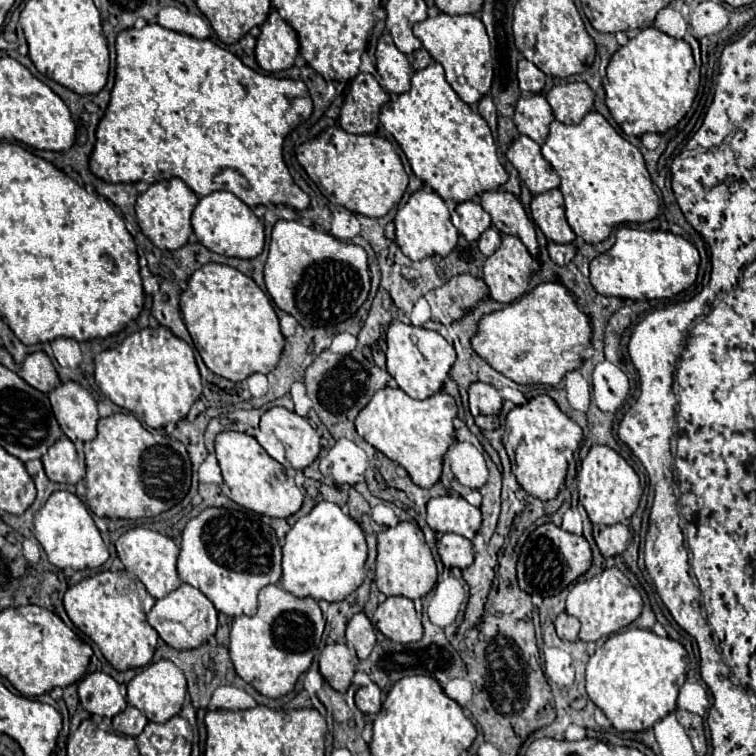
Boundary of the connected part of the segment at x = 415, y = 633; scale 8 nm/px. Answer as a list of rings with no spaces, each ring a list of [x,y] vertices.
[[[392,596],[386,598],[374,612],[374,620],[378,630],[390,638],[392,642],[408,644],[422,638],[422,622],[418,612],[414,610],[414,602],[410,598]]]

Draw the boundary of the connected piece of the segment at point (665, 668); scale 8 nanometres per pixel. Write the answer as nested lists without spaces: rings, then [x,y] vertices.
[[[626,628],[612,634],[588,660],[586,692],[618,732],[644,732],[676,710],[686,666],[688,654],[680,642],[660,638],[652,630]]]

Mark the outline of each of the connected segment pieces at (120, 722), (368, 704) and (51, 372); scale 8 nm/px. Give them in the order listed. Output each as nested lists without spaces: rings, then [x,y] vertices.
[[[128,706],[126,710],[122,710],[120,714],[114,716],[114,730],[118,734],[126,734],[132,738],[136,738],[144,730],[146,724],[148,724],[146,716],[134,706]]]
[[[376,684],[370,686],[362,686],[356,692],[356,706],[364,712],[364,714],[376,714],[382,706],[382,692]]]
[[[34,352],[30,354],[24,364],[22,364],[22,374],[20,374],[32,388],[48,394],[54,386],[60,384],[58,374],[46,356],[46,352]]]

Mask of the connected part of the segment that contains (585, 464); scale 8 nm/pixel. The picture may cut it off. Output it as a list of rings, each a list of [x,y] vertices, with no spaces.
[[[592,446],[588,456],[582,460],[580,472],[576,476],[580,504],[586,508],[592,524],[618,524],[630,518],[640,502],[642,488],[638,474],[632,466],[608,446]]]

